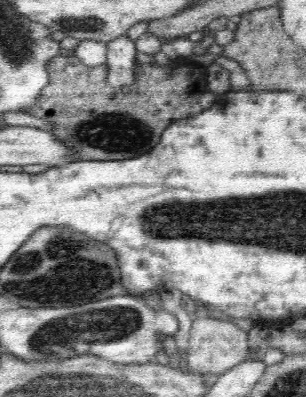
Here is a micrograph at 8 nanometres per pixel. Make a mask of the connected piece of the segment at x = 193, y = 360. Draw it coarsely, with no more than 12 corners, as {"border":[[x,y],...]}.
{"border":[[195,317],[187,365],[223,375],[249,356],[248,332]]}

